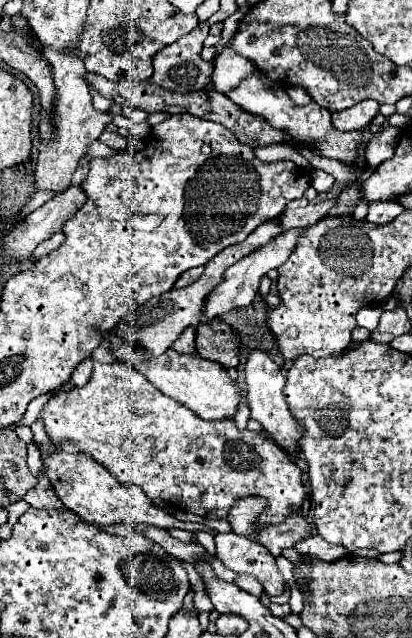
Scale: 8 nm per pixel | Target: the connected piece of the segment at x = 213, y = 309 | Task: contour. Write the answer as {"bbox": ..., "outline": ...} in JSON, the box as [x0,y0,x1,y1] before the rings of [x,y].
{"bbox":[202,229,302,321],"outline":[[[288,229],[280,235],[276,235],[272,241],[268,241],[266,245],[254,249],[254,253],[242,257],[238,263],[234,263],[226,273],[224,273],[224,281],[222,285],[218,285],[218,289],[214,289],[214,297],[210,297],[210,305],[206,305],[206,313],[202,317],[202,321],[210,321],[234,307],[246,307],[252,303],[252,299],[258,293],[258,285],[260,285],[260,277],[264,277],[270,269],[278,269],[288,257],[290,253],[296,249],[298,237],[302,235],[302,229]]]}

